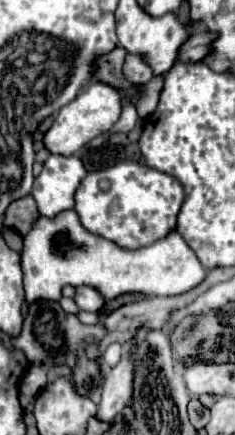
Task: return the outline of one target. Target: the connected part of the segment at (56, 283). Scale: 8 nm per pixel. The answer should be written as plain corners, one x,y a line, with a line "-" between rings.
63,210
53,218
39,216
31,224
31,230
23,236
21,268
27,302
39,298
57,302
65,284
75,288
93,286
105,300
113,300
127,292
145,296
175,296
195,288
207,274
195,252
187,248
185,240
175,230
145,248
127,250
85,230
75,210

